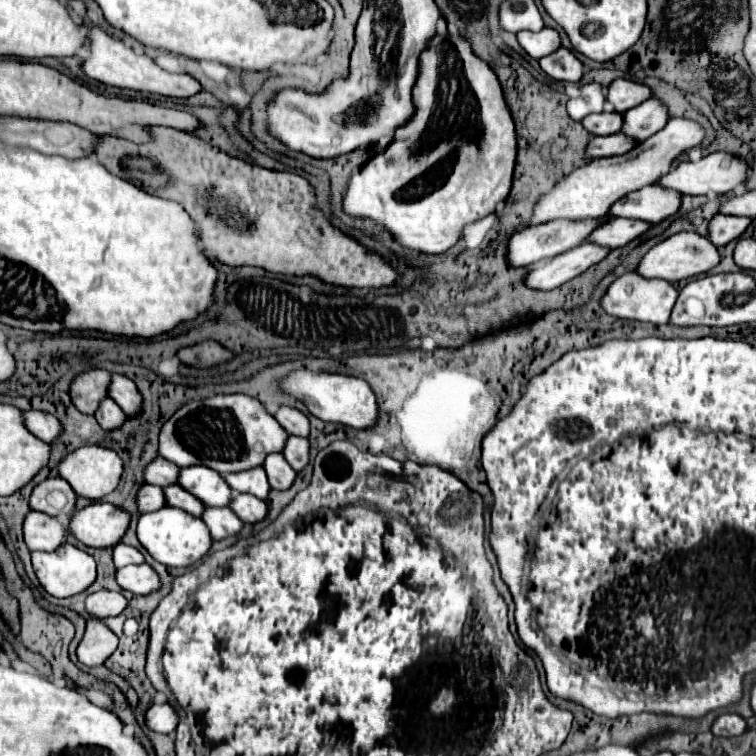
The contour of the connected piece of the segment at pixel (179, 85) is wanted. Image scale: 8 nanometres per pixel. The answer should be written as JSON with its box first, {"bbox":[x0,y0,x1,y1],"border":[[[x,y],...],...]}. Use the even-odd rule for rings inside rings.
{"bbox":[82,28,202,98],"border":[[[92,28],[88,40],[90,40],[92,54],[90,54],[90,58],[84,60],[84,66],[82,66],[84,74],[88,78],[100,80],[100,82],[104,82],[108,86],[116,86],[116,88],[142,90],[142,92],[162,94],[162,96],[170,96],[170,98],[190,98],[190,96],[202,92],[200,82],[194,80],[192,76],[188,76],[188,74],[170,74],[170,72],[162,70],[160,66],[154,64],[154,60],[150,56],[136,54],[124,42],[114,40],[112,36],[102,32],[100,28]]]}

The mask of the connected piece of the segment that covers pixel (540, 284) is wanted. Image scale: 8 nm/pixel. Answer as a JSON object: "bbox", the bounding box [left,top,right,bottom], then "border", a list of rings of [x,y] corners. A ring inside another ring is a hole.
{"bbox":[526,242,612,290],"border":[[[584,242],[582,246],[576,246],[554,260],[530,266],[532,270],[526,276],[526,284],[536,290],[554,290],[574,276],[586,272],[590,266],[602,262],[610,252],[612,250],[606,246],[596,246],[596,242]]]}

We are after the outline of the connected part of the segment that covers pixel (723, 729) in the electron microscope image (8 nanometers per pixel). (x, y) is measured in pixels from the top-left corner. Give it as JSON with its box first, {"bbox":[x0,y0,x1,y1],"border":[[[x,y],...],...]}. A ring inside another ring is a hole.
{"bbox":[712,714,746,736],"border":[[[722,714],[720,718],[716,718],[714,726],[712,726],[712,734],[718,734],[718,736],[736,736],[736,734],[742,734],[746,730],[746,722],[742,716],[738,714]]]}

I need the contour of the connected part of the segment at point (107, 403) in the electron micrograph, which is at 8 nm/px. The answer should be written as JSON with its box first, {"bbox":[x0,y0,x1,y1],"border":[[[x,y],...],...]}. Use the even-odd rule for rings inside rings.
{"bbox":[94,398,126,430],"border":[[[106,398],[100,402],[100,408],[98,412],[94,414],[98,424],[104,428],[104,430],[118,430],[122,428],[122,424],[126,422],[126,414],[120,410],[120,406],[112,400],[112,398]]]}

